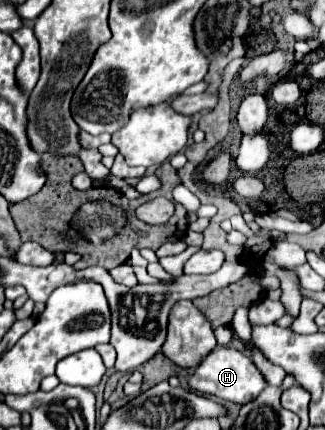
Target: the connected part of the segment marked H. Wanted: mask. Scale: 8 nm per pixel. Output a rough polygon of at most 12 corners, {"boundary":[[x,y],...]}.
{"boundary":[[215,347],[189,385],[243,405],[267,383],[235,347]]}

